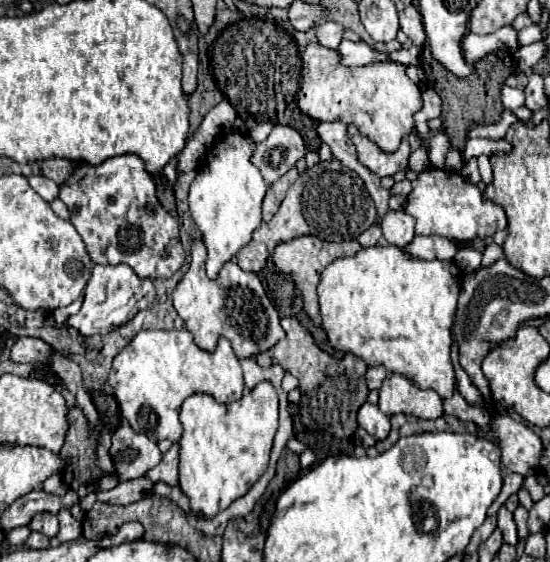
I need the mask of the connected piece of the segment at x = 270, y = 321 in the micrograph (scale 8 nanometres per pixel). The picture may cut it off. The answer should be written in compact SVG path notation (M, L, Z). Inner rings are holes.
M194 238L190 256L190 268L174 288L172 302L176 312L184 320L184 326L192 332L198 348L212 352L216 348L218 338L224 336L232 342L232 348L238 358L250 358L282 340L284 330L280 326L280 316L272 306L270 298L266 296L260 278L254 272L244 272L234 260L230 260L222 266L216 280L208 278L204 268L206 246L200 238Z

